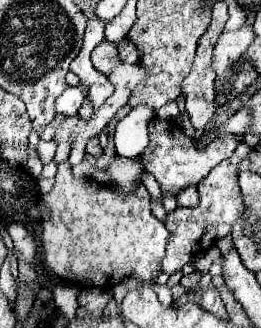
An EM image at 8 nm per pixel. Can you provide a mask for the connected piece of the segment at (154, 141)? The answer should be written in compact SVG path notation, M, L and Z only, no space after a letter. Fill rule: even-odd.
M158 117L150 121L148 135L150 135L150 143L144 149L142 157L144 157L144 161L148 161L148 171L158 179L162 191L172 193L172 195L176 195L180 189L184 189L188 185L198 185L200 179L212 167L216 167L220 161L228 159L238 145L238 137L228 133L224 137L216 137L204 149L196 149L194 143L190 141L190 137L186 137L184 131L174 121L164 121L164 119L158 119Z

